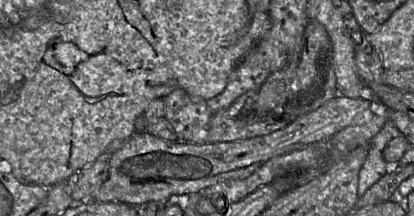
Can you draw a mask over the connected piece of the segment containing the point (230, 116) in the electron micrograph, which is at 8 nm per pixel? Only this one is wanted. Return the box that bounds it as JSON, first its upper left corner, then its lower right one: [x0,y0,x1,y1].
[206,19,336,143]

